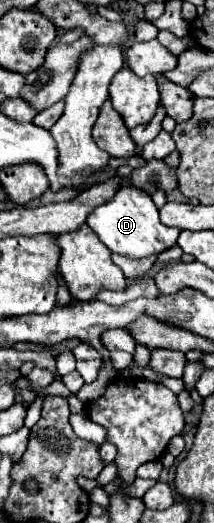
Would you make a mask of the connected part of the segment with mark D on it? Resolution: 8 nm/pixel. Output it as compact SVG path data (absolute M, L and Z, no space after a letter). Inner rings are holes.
M124 180L118 192L88 216L88 226L98 234L98 238L112 250L128 258L146 258L150 254L160 254L166 248L172 248L180 236L180 228L164 226L158 220L158 208L152 202L152 196L140 190L136 184Z

